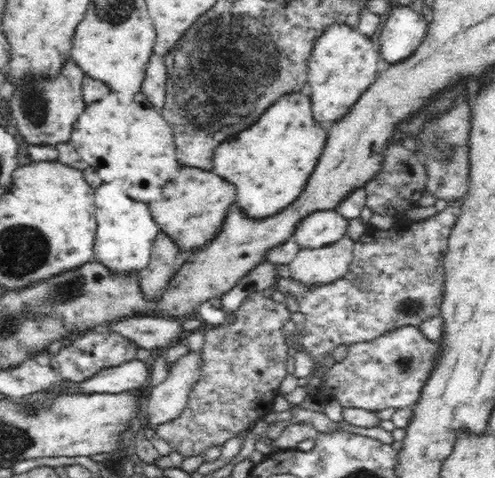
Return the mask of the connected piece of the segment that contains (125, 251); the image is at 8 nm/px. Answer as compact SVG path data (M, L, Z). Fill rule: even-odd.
M103 182L95 188L94 194L97 209L95 261L106 265L114 273L142 271L150 263L152 248L161 230L151 208L144 202L128 198L120 190L112 190L112 182Z

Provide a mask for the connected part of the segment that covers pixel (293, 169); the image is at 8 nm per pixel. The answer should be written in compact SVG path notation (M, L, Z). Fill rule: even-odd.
M307 91L285 93L275 100L256 124L221 142L213 152L215 173L236 184L236 204L254 218L270 217L296 200L326 144L327 130L312 112Z

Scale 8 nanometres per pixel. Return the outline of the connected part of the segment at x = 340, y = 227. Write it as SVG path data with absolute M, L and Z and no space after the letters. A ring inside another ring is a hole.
M335 210L314 212L298 224L293 241L301 250L320 249L335 244L346 235L349 222Z

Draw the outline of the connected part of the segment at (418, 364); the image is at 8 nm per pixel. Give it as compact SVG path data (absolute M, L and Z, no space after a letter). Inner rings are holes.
M401 327L372 341L357 341L349 346L342 362L335 362L322 375L318 398L326 400L326 396L334 396L343 408L363 408L369 411L412 407L432 372L436 355L437 342L428 341L420 333L419 327Z

